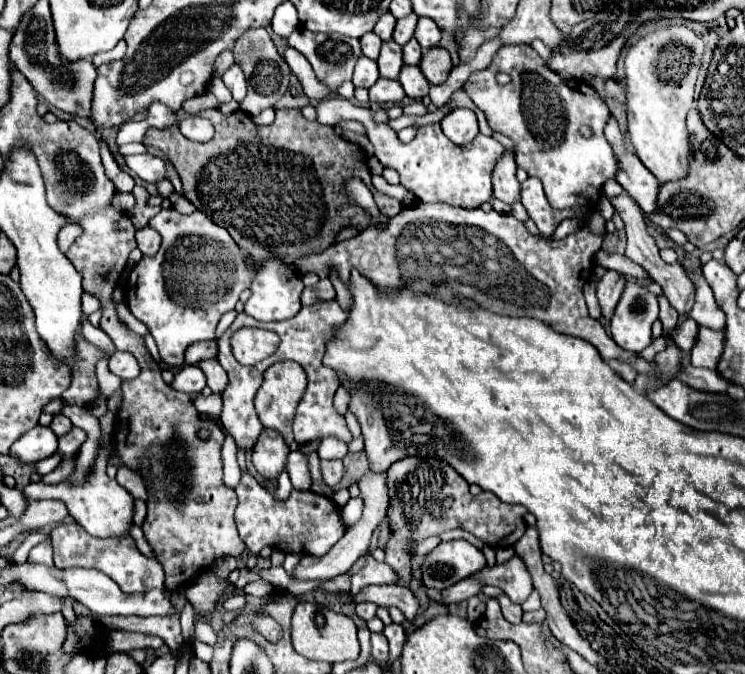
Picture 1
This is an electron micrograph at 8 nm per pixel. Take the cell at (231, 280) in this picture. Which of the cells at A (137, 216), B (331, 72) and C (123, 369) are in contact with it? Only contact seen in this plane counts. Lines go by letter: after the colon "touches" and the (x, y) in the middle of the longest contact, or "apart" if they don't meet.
A: touches (154, 215)
B: apart
C: apart

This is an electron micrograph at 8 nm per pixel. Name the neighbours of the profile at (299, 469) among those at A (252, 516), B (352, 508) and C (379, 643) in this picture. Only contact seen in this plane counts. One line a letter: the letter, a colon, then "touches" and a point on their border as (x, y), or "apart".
A: touches (301, 490)
B: apart
C: apart

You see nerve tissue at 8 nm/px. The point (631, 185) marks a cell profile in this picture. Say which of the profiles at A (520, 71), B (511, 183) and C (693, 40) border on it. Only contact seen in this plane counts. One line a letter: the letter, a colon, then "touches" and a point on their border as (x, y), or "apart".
A: touches (610, 145)
B: apart
C: touches (645, 166)

